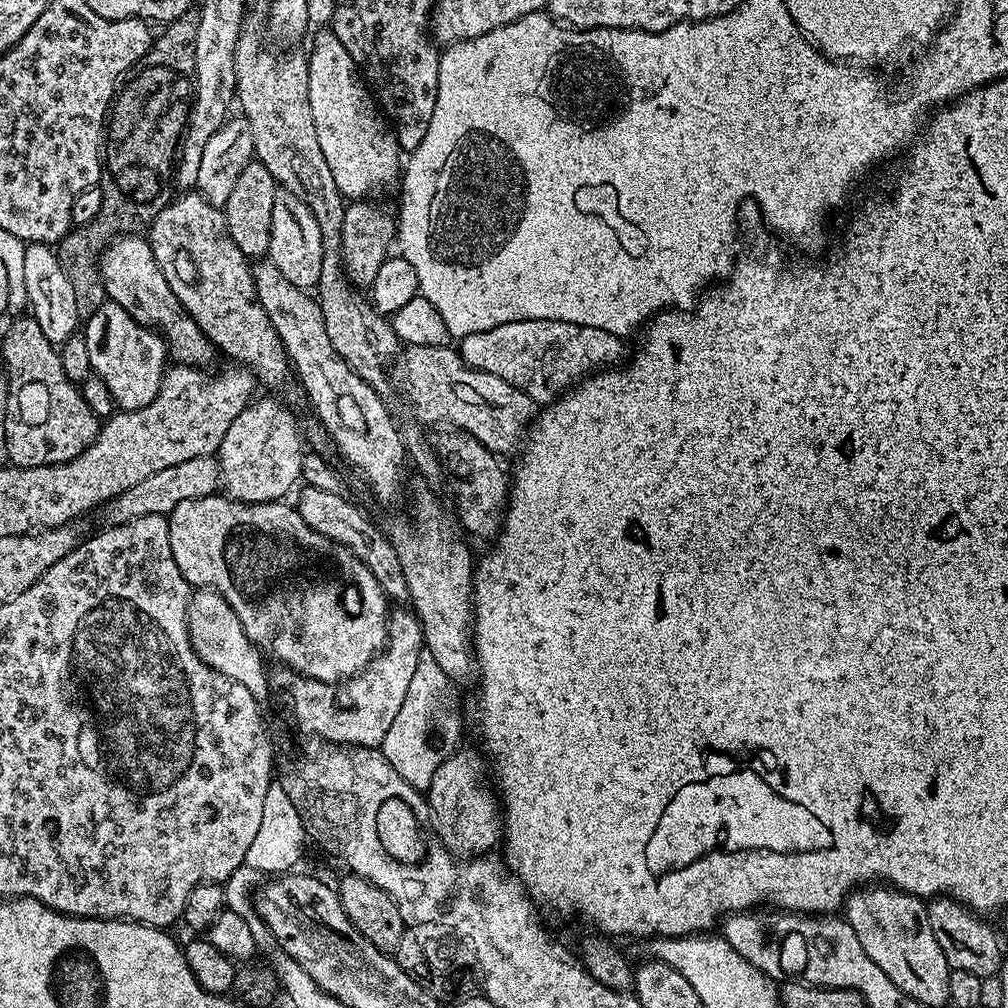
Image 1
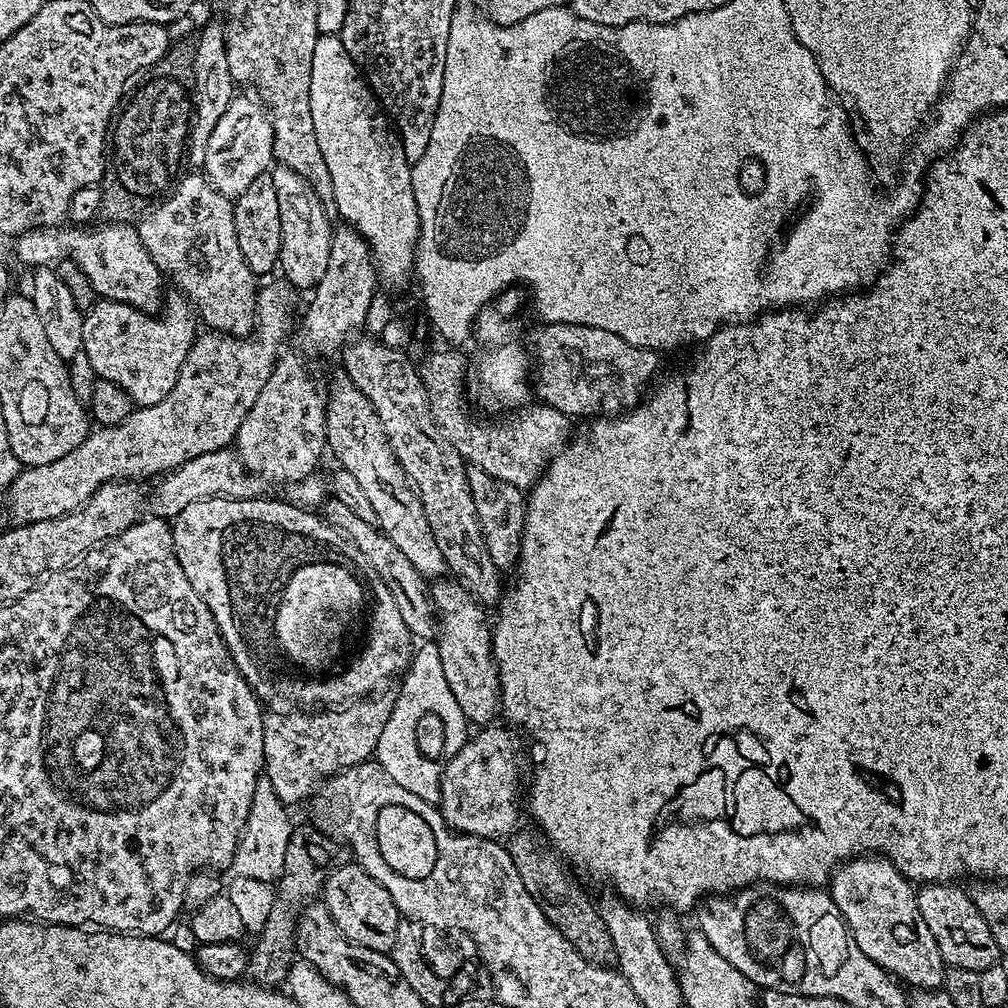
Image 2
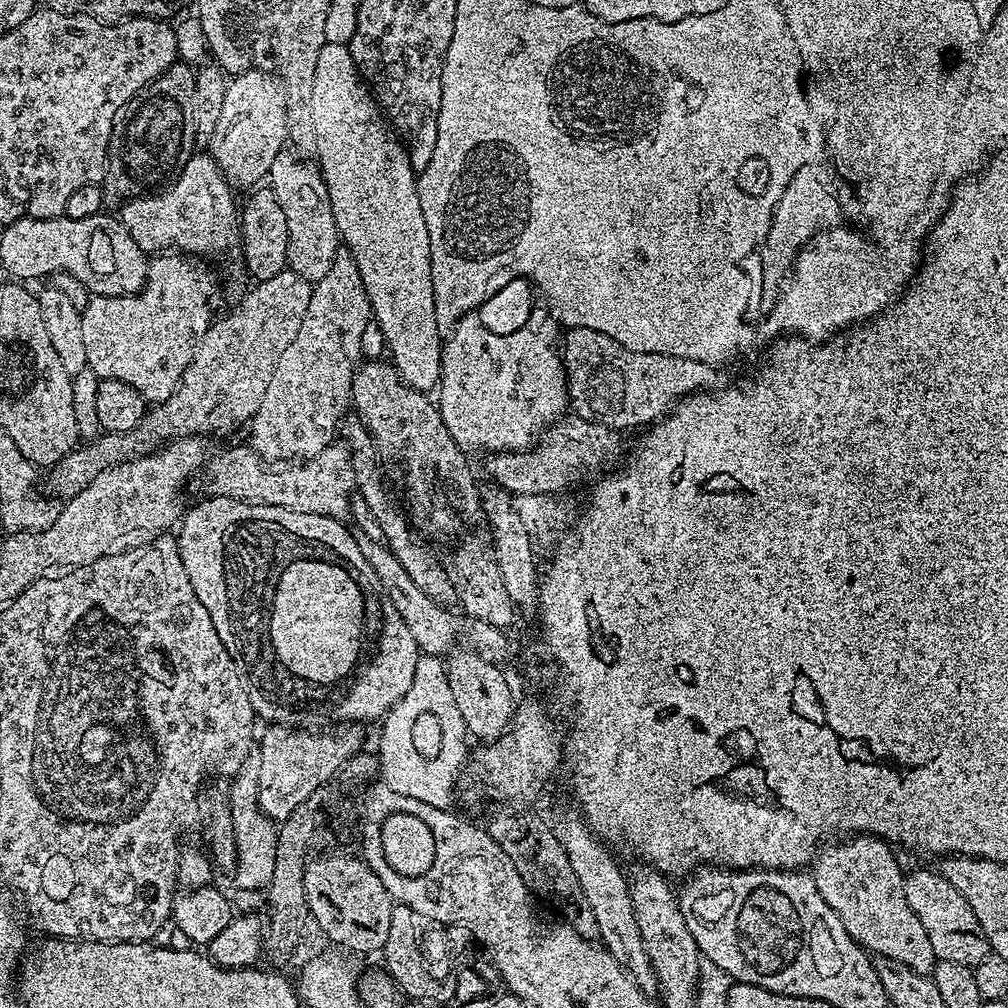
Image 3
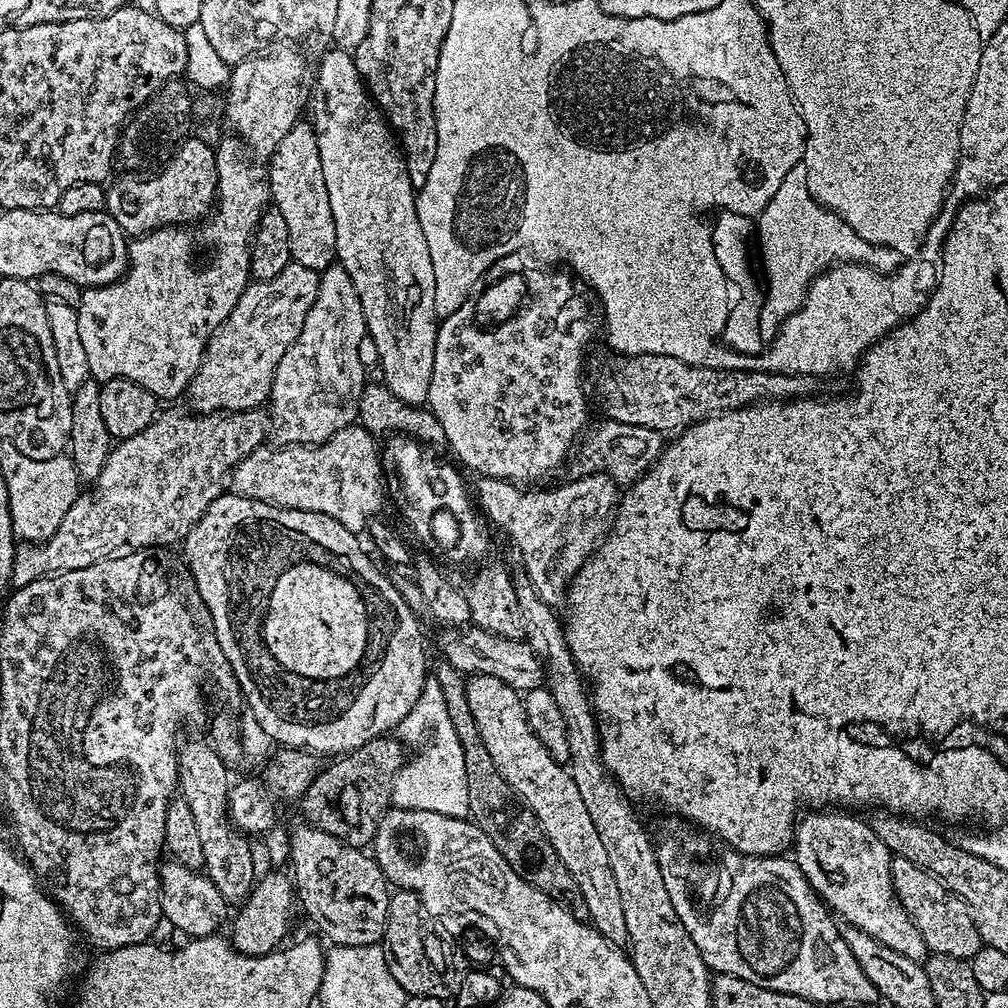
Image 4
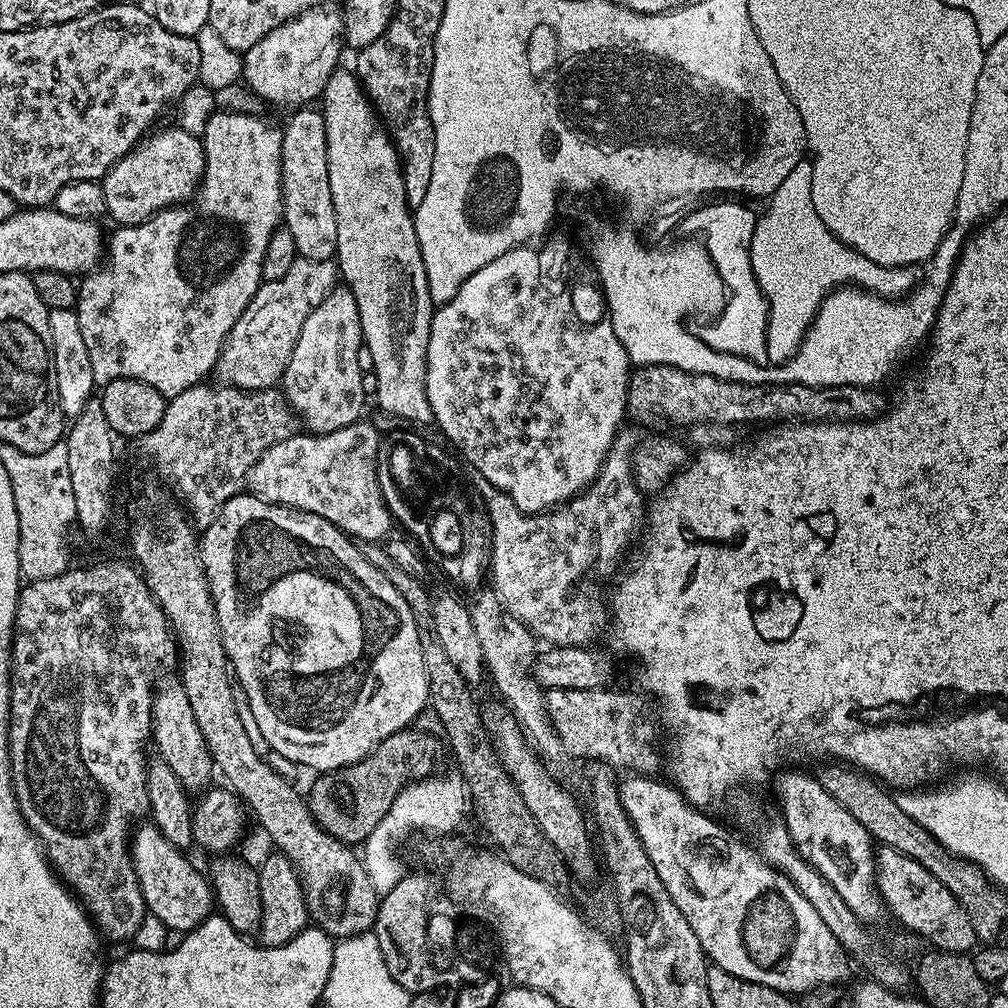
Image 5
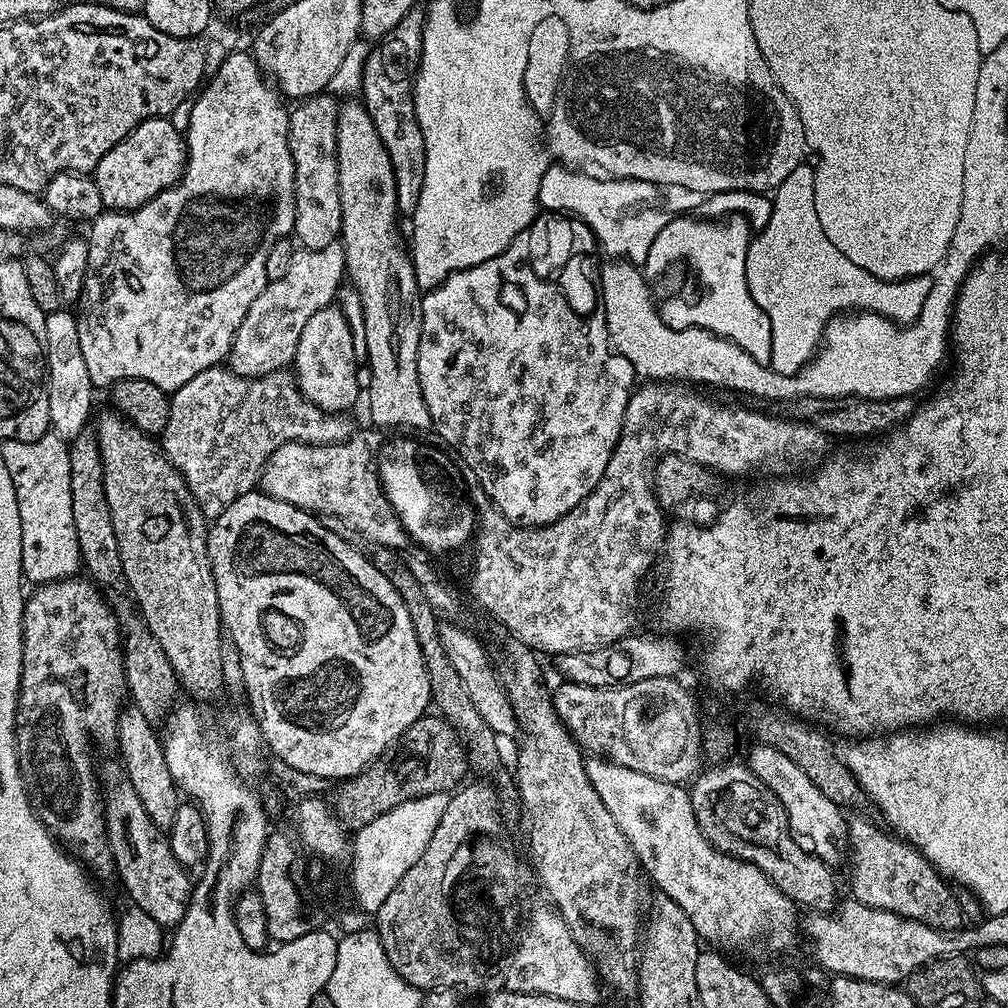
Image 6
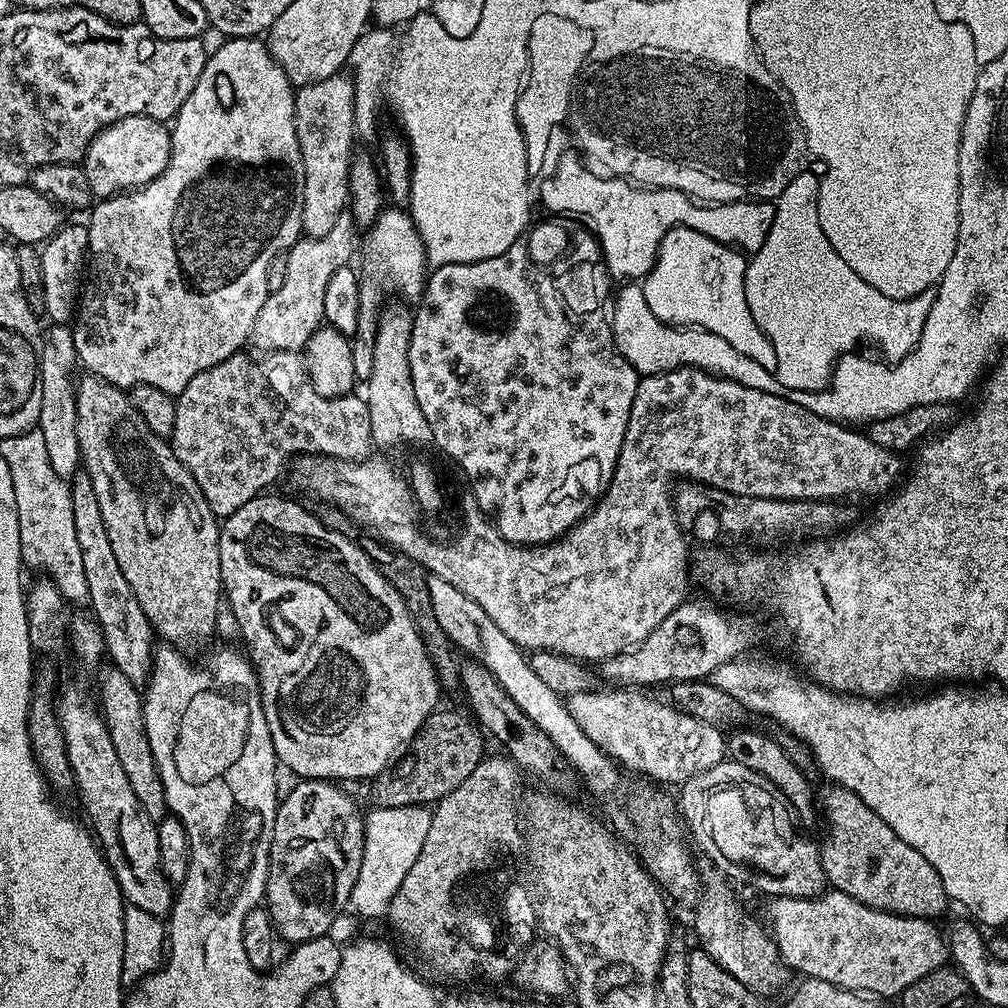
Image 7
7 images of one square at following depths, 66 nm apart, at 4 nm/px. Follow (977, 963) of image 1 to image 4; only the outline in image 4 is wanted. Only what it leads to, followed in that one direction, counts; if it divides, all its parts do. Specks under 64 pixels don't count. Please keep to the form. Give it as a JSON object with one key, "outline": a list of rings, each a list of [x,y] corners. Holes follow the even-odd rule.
{"outline":[[[901,856],[892,861],[892,881],[906,914],[910,914],[914,926],[918,926],[929,953],[950,954],[950,958],[963,960],[971,960],[974,954],[978,954],[982,947],[978,926],[974,926],[974,918],[961,896],[950,891],[940,879],[932,876],[925,868],[914,866],[914,862]]]}

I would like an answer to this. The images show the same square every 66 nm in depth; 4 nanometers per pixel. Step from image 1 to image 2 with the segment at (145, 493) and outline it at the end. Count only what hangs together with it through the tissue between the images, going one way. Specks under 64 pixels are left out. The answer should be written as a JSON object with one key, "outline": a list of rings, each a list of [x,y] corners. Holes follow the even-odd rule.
{"outline":[[[231,447],[219,448],[210,454],[198,454],[198,458],[190,458],[172,471],[163,473],[153,483],[156,485],[153,486],[152,493],[149,496],[147,493],[146,508],[153,516],[174,518],[194,502],[219,496],[227,496],[233,500],[255,497],[257,495],[255,483],[257,484],[257,481],[244,469],[243,462]]]}

